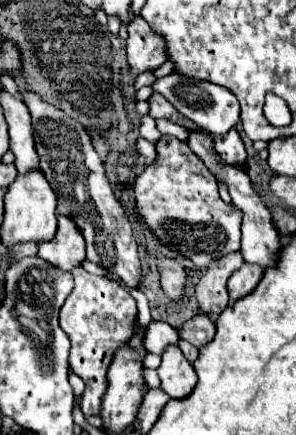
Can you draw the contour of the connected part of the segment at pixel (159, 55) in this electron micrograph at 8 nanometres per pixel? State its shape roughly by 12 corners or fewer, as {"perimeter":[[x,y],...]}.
{"perimeter":[[142,17],[128,27],[132,75],[166,61],[166,47]]}

